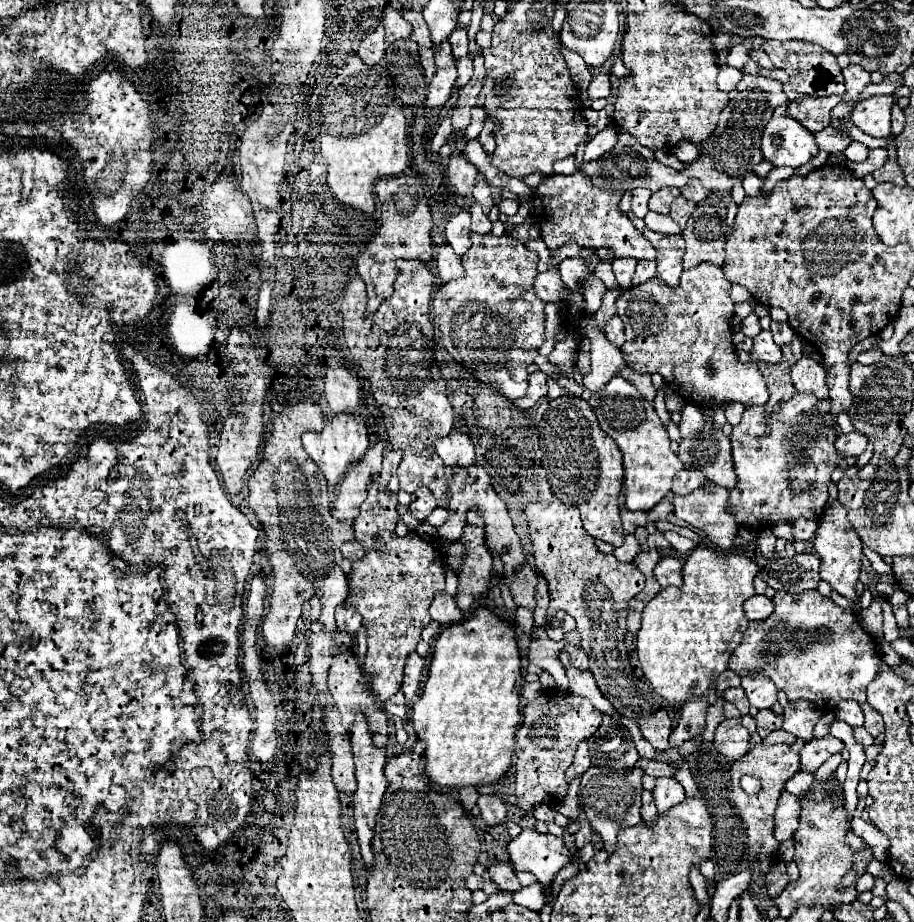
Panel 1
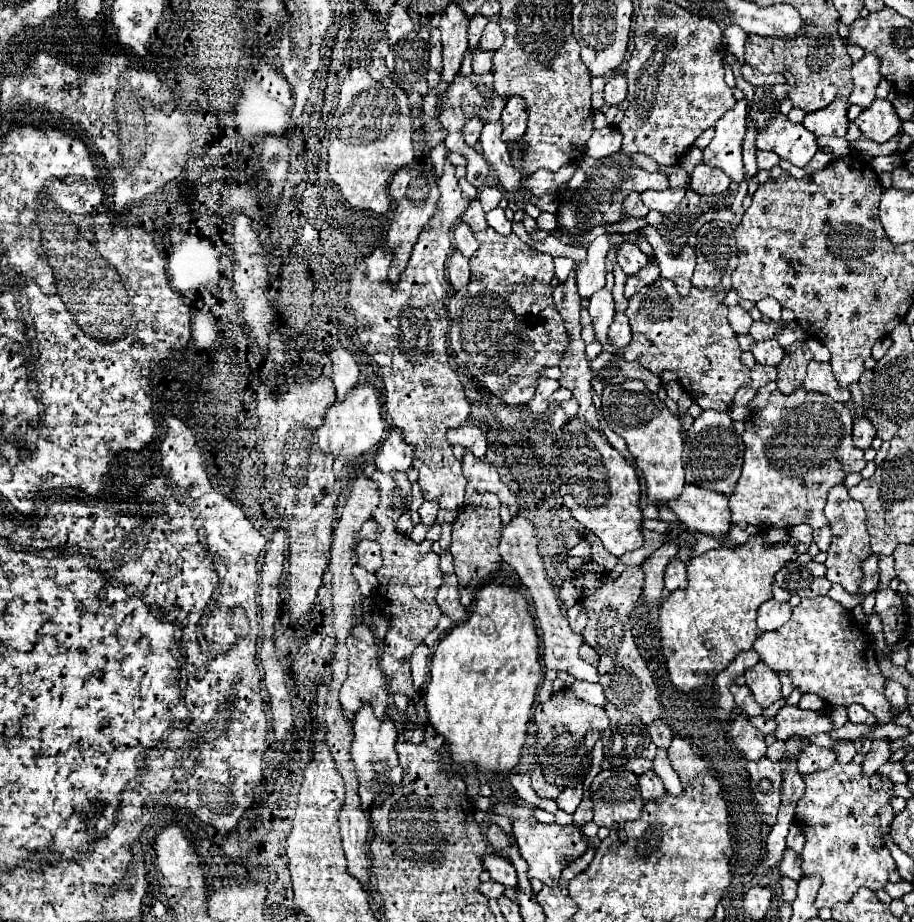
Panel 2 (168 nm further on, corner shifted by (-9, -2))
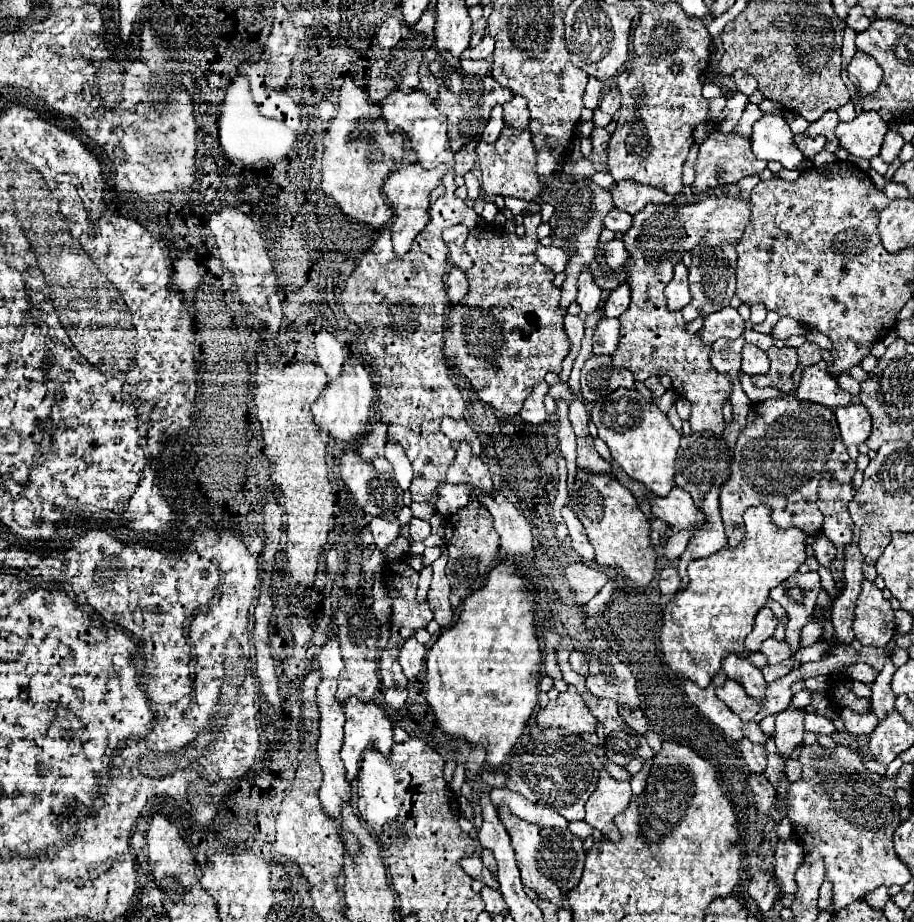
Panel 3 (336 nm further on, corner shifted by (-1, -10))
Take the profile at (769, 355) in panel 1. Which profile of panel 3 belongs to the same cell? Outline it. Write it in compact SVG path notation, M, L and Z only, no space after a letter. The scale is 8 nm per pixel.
M745 344L743 346L743 372L753 376L753 374L765 374L769 370L769 360L767 360L767 354L757 348L755 344Z

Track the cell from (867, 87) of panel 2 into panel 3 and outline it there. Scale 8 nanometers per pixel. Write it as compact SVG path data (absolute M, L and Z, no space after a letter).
M859 50L853 56L851 64L847 66L847 74L849 74L849 80L859 88L861 96L873 94L883 78L883 70L877 64L877 60L865 52L859 52Z

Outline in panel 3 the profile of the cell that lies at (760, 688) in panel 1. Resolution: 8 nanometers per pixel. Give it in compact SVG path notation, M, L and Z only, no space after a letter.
M729 654L729 656L723 658L721 668L727 674L727 678L733 678L735 682L739 682L751 698L755 698L755 700L763 698L765 688L767 688L767 682L763 680L761 670L755 668L749 662L749 658L737 656L737 654Z

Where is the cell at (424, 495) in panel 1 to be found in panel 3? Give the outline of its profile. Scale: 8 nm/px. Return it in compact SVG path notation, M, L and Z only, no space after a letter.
M413 518L411 520L411 528L409 528L409 534L411 534L411 540L413 542L423 542L431 532L431 526L429 522L425 520L419 520L419 518Z

